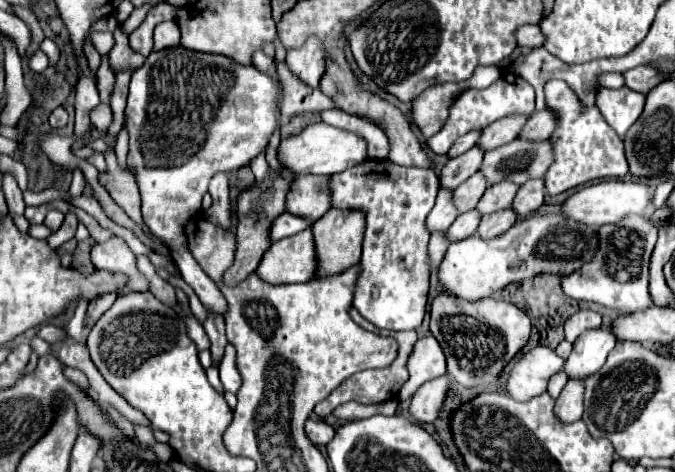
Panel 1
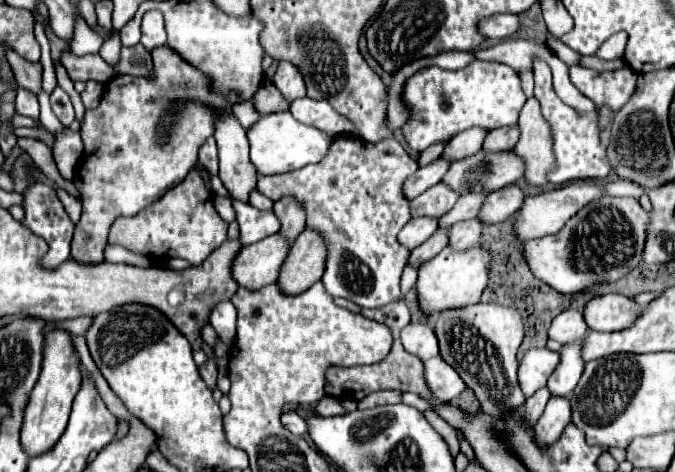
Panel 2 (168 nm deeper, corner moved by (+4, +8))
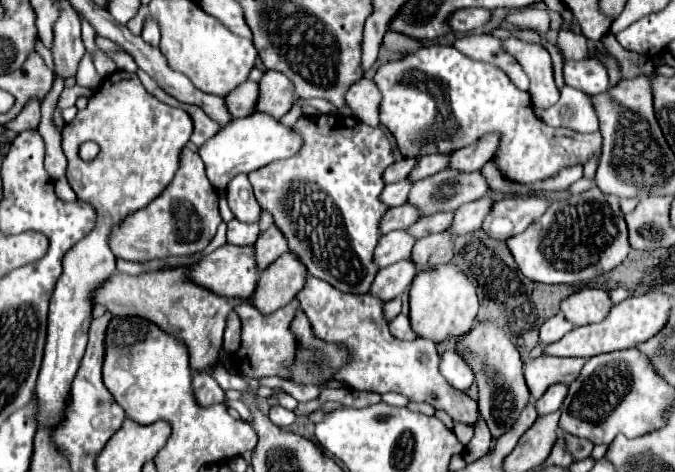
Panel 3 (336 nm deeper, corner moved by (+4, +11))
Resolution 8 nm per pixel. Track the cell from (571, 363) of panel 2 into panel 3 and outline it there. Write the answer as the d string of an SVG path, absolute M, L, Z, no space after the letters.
M554 384L552 388L548 388L544 392L544 396L540 400L536 400L538 416L546 416L546 414L556 412L562 406L562 402L564 402L566 392L568 392L568 388L564 384Z

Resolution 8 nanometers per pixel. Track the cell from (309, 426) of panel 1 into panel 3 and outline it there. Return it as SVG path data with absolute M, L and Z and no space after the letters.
M272 406L270 412L268 412L268 418L270 418L276 426L280 426L280 428L286 428L286 426L290 426L290 424L296 420L296 418L294 418L294 412L290 412L290 410L282 408L282 406Z

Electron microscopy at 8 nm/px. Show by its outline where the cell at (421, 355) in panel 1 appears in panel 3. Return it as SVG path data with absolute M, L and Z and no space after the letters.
M398 314L394 320L390 320L388 326L392 330L392 336L396 336L400 340L414 340L416 338L416 334L410 328L410 320L404 314Z

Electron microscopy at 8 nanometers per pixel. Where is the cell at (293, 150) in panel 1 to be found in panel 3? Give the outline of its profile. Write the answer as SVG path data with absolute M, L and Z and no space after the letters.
M250 114L246 118L230 120L212 140L202 144L198 148L198 154L202 162L206 164L208 180L218 192L226 190L226 184L236 174L248 174L256 168L262 168L264 164L270 164L272 160L284 160L288 156L294 156L300 150L300 136L292 132L292 128L282 126L278 120L272 120L272 116L264 114Z

